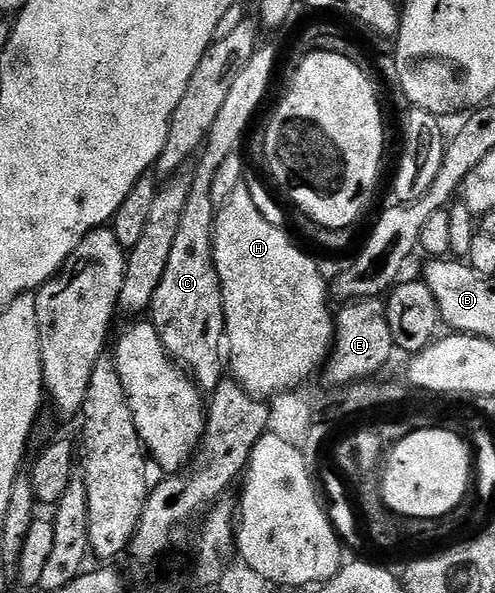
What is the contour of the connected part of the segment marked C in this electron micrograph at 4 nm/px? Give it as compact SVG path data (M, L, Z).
M263 44L256 49L249 64L241 68L237 80L233 80L225 105L221 112L217 112L217 120L213 120L213 128L201 147L197 158L199 167L193 170L189 200L185 203L185 212L181 212L181 224L177 227L177 237L173 239L173 249L169 251L169 264L165 267L165 276L161 276L161 284L157 284L157 292L153 292L149 321L157 328L157 336L161 336L161 344L168 354L194 378L196 386L203 392L215 390L225 377L224 363L223 366L219 363L219 346L221 350L227 325L213 252L217 213L217 204L211 195L213 176L217 176L225 159L240 149L243 133L251 117L258 112L274 74L275 50Z

